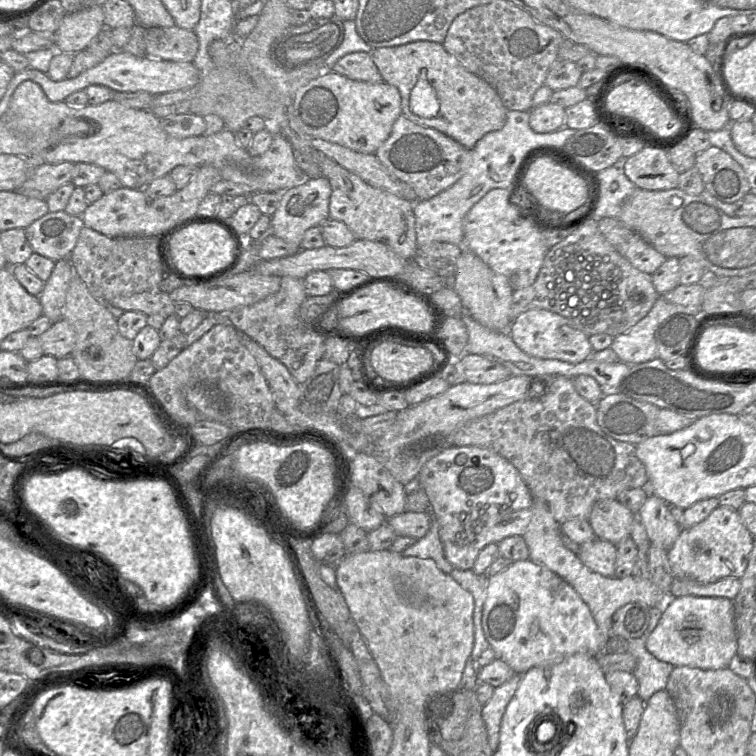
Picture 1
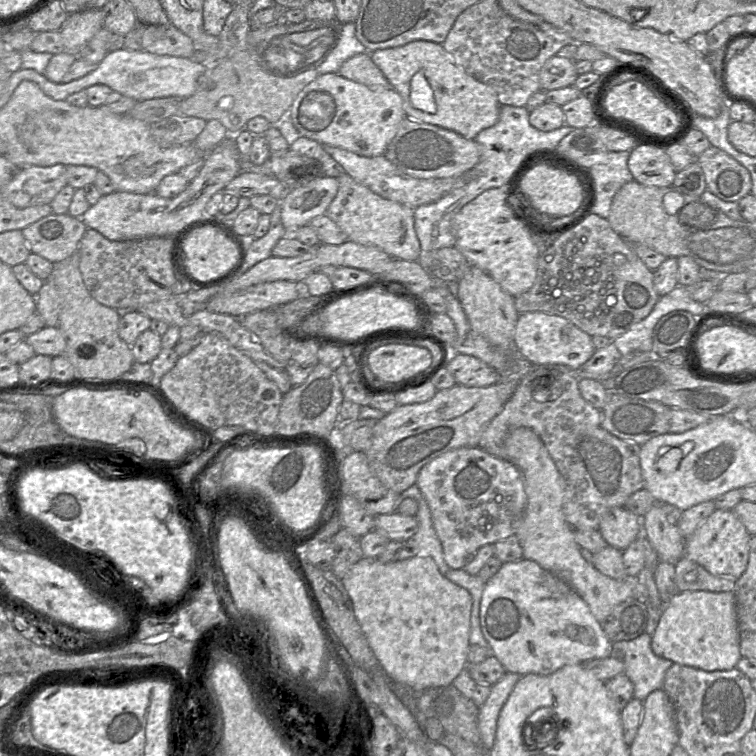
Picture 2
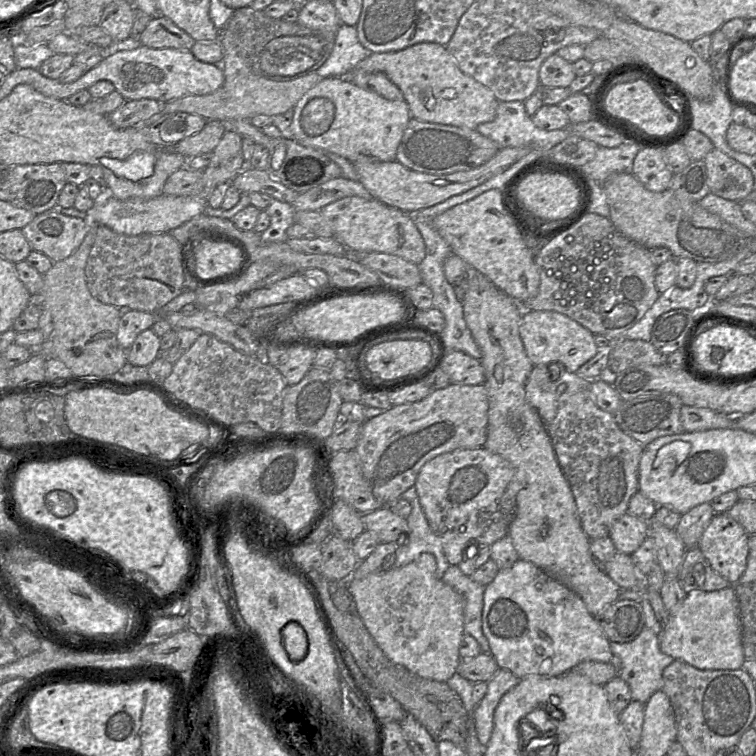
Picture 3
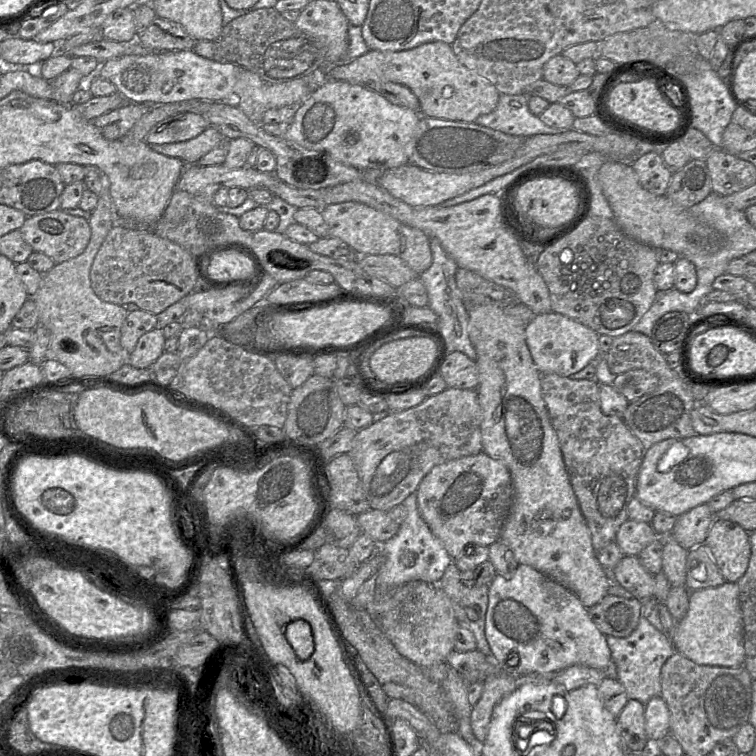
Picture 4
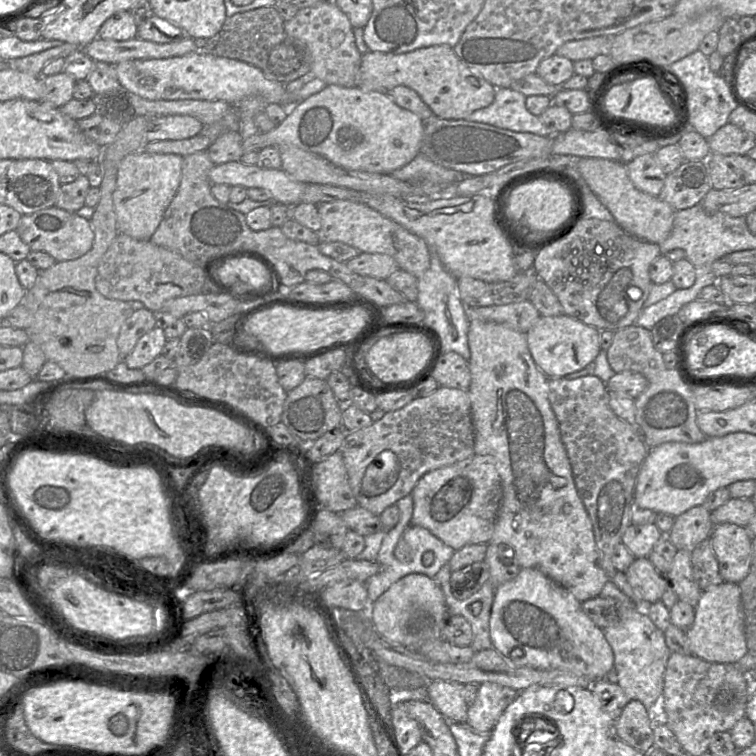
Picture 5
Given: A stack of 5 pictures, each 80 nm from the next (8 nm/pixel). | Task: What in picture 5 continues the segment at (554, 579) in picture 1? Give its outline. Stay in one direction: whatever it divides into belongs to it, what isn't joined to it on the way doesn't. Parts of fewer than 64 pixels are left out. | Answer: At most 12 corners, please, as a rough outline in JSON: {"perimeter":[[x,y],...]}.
{"perimeter":[[535,568],[495,589],[492,648],[597,681],[614,654],[581,603]]}

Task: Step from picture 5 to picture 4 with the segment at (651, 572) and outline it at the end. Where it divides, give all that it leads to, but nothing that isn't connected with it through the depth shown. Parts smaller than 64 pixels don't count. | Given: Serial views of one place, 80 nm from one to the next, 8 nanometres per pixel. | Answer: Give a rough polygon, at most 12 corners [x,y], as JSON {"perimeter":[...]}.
{"perimeter":[[624,555],[614,582],[635,598],[653,597],[654,575],[637,556]]}

